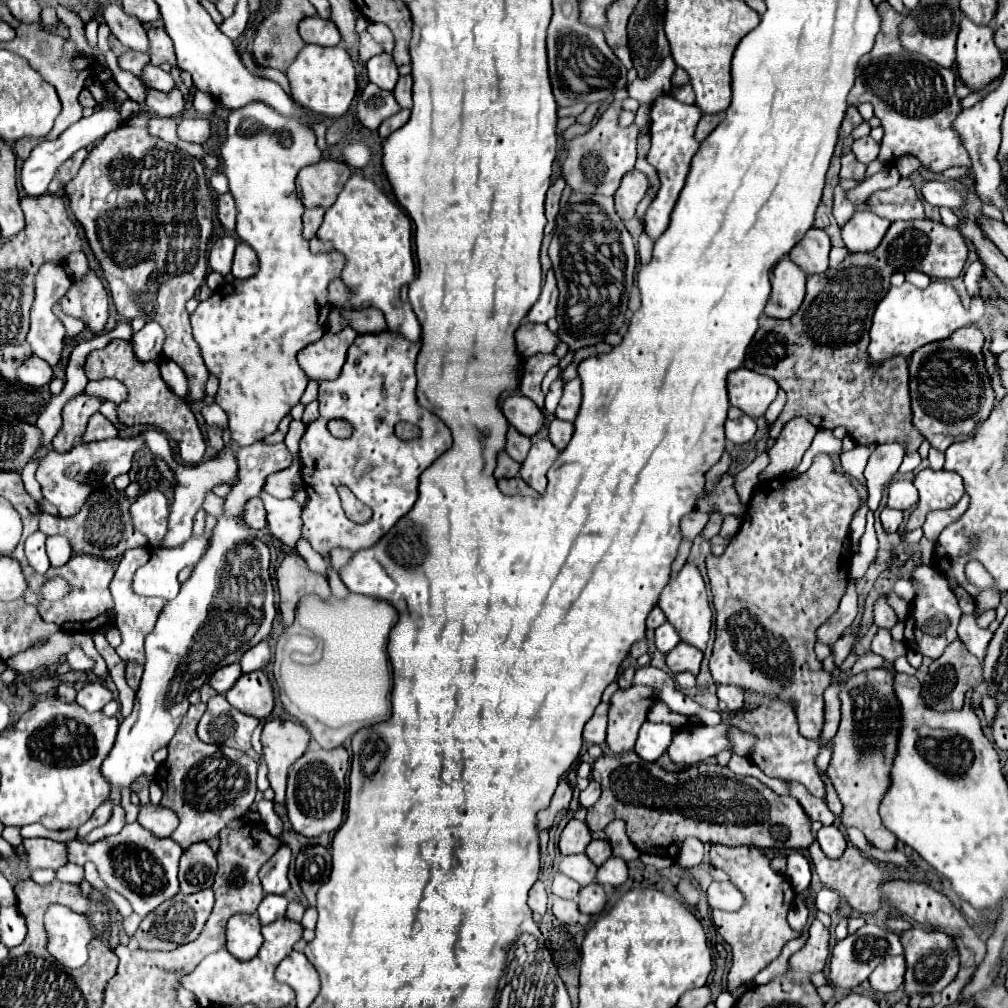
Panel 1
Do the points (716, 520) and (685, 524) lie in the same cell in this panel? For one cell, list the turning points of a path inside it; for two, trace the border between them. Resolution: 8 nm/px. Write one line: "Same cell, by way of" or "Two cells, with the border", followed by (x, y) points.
Two cells, with the border (699, 536), (699, 534), (702, 532), (702, 529), (707, 525), (708, 519), (710, 518), (710, 514)

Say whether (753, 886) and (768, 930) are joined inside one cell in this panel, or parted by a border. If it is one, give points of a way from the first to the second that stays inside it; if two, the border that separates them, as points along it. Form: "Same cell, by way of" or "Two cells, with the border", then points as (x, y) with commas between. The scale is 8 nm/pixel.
Same cell, by way of (761, 908)

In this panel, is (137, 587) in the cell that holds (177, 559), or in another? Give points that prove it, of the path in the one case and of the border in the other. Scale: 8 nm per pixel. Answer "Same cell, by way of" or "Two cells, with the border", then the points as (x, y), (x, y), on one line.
Same cell, by way of (158, 574)

